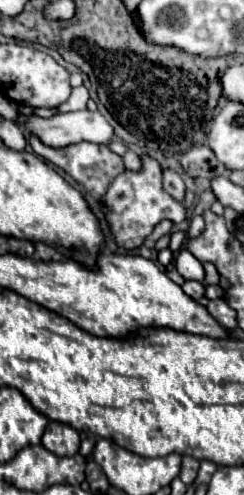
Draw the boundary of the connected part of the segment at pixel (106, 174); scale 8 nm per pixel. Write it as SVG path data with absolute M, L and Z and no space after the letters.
M30 137L30 145L34 149L36 155L44 157L46 161L54 163L56 167L60 167L62 171L66 171L74 181L78 181L80 185L84 185L84 189L96 199L96 201L104 201L106 189L110 187L110 183L114 181L114 177L118 177L118 173L124 171L122 165L122 157L116 155L114 151L110 151L108 145L100 145L100 143L76 143L76 145L68 145L62 149L54 149L54 147L46 147L38 137Z

